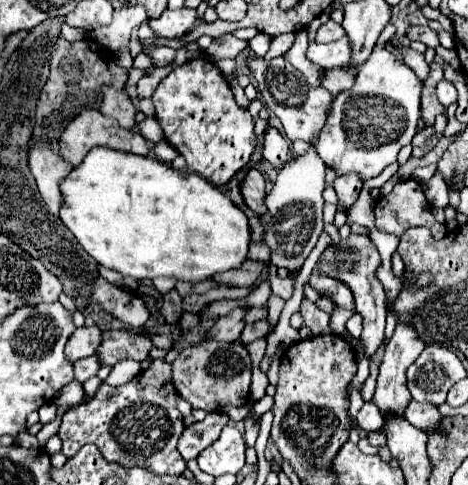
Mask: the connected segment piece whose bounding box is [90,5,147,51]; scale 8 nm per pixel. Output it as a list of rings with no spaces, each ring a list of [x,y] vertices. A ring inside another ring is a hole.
[[[139,5],[135,7],[121,7],[119,11],[113,13],[113,21],[100,30],[90,32],[91,39],[103,43],[107,49],[115,51],[119,47],[129,45],[129,35],[133,27],[139,27],[147,19],[147,11]]]

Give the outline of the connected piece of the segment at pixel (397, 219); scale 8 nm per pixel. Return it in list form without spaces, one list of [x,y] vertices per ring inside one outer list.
[[[415,179],[399,181],[389,195],[375,203],[373,213],[375,227],[383,233],[393,233],[399,237],[407,231],[407,227],[421,225],[431,231],[433,239],[445,237],[445,225],[433,217],[423,187]]]

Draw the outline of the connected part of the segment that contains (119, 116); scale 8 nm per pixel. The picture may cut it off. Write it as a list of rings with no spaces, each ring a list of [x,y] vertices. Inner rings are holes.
[[[103,87],[103,101],[101,101],[101,113],[107,117],[115,117],[121,127],[133,129],[135,125],[135,105],[131,103],[129,95],[123,89]]]

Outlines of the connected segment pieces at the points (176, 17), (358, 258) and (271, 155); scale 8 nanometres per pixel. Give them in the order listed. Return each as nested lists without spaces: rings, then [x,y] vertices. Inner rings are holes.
[[[181,7],[177,11],[167,9],[163,11],[161,17],[149,19],[149,27],[153,29],[153,33],[169,39],[185,35],[193,27],[193,23],[197,23],[197,13],[195,9],[187,9],[187,7]]]
[[[351,233],[349,239],[339,241],[335,247],[329,245],[317,261],[317,269],[321,271],[321,275],[335,277],[337,281],[345,283],[351,289],[351,293],[355,297],[355,311],[363,317],[361,339],[365,343],[369,357],[377,351],[377,347],[383,343],[383,337],[385,337],[385,333],[383,333],[385,331],[385,315],[387,315],[385,293],[383,293],[381,281],[375,275],[379,265],[381,265],[381,257],[379,257],[377,247],[373,245],[373,241],[367,235],[357,235],[357,233]]]
[[[269,125],[263,139],[263,159],[267,159],[273,167],[283,167],[283,163],[291,161],[291,149],[289,143],[281,137],[281,133]]]

